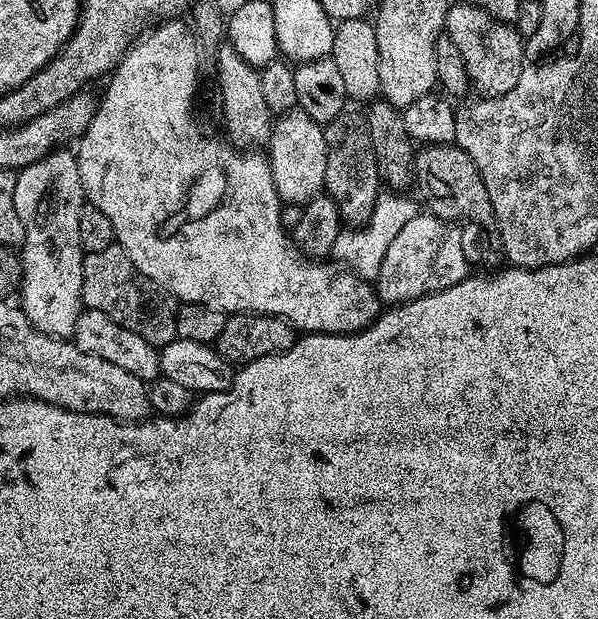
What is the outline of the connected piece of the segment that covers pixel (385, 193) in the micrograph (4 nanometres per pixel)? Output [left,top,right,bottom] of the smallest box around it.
[330,190,419,281]

